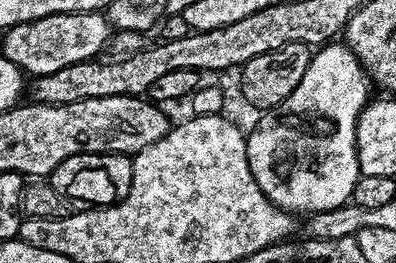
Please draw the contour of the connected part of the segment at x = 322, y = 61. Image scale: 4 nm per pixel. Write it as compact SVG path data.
M331 42L321 45L311 55L308 70L300 78L300 86L274 108L265 109L258 125L246 136L246 157L256 178L256 186L264 190L271 204L291 214L323 212L340 207L354 195L354 187L360 175L358 171L358 143L356 126L358 116L371 99L372 81L352 49L345 43Z

